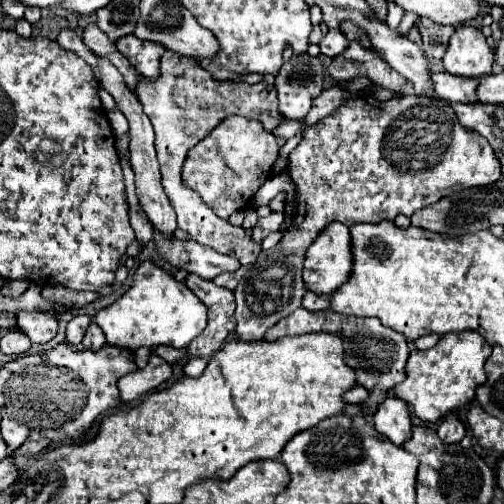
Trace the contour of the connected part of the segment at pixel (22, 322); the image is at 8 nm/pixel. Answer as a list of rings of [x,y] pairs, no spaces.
[[[17,313],[17,327],[33,341],[47,343],[57,333],[57,319],[51,313]]]

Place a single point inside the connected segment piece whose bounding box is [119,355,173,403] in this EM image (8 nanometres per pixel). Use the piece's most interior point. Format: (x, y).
(131, 386)

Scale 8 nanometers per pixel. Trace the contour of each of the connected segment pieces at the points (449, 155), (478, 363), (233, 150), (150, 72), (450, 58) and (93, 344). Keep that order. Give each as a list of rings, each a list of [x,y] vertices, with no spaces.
[[[365,95],[343,103],[333,115],[303,129],[299,145],[289,155],[287,171],[295,183],[295,213],[293,225],[277,243],[285,253],[305,253],[307,245],[331,221],[351,227],[355,223],[393,221],[399,213],[411,217],[415,211],[455,191],[491,185],[501,179],[501,163],[489,141],[473,133],[473,129],[461,127],[453,109],[441,99],[419,95],[397,95],[389,101],[377,101],[373,95]]]
[[[461,331],[443,335],[435,347],[427,351],[411,351],[405,367],[407,379],[399,383],[393,393],[409,403],[421,421],[435,423],[437,419],[445,417],[445,413],[473,401],[475,389],[485,381],[483,365],[489,355],[491,345],[479,333]]]
[[[227,117],[187,153],[181,175],[185,185],[195,189],[215,215],[229,219],[233,213],[251,205],[253,195],[271,175],[277,151],[277,137],[265,131],[261,121],[247,117]]]
[[[133,35],[121,37],[119,41],[115,41],[115,45],[141,75],[151,79],[159,75],[159,59],[165,53],[163,45],[153,45],[151,41],[141,41]]]
[[[457,27],[449,39],[443,67],[451,75],[483,77],[491,73],[495,53],[489,49],[483,33],[477,27]]]
[[[91,323],[91,327],[89,327],[87,333],[85,333],[83,347],[85,347],[85,349],[99,349],[103,343],[105,343],[105,335],[101,333],[101,329],[99,329],[95,323]]]

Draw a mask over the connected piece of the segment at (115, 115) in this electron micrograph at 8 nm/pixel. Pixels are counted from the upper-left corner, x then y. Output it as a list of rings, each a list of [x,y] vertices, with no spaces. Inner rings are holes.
[[[115,107],[113,111],[109,111],[107,113],[107,117],[109,117],[109,121],[111,121],[111,127],[113,127],[113,131],[115,131],[115,135],[123,135],[123,133],[127,133],[127,119],[125,119],[125,115]]]

